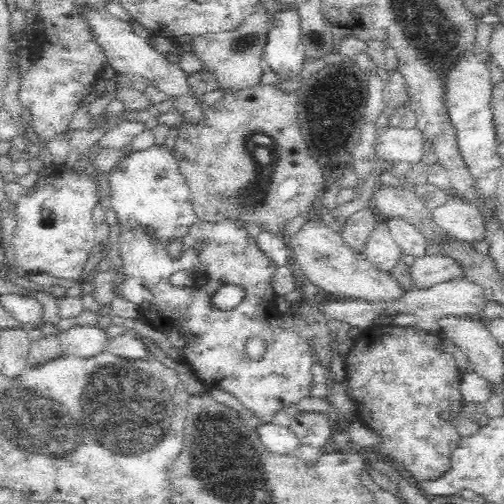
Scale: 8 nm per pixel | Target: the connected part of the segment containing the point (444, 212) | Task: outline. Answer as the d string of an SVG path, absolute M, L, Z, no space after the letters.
M458 196L449 197L445 204L433 210L433 219L447 236L462 243L472 245L487 240L482 213Z

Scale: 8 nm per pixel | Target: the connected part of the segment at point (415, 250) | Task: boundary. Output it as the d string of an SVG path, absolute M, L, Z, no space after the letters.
M402 219L387 221L394 241L400 247L401 254L415 259L426 255L428 240L420 231Z

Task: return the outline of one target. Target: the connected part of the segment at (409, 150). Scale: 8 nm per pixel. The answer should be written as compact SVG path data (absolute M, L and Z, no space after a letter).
M388 126L378 135L375 150L380 160L404 160L418 164L426 148L420 129Z

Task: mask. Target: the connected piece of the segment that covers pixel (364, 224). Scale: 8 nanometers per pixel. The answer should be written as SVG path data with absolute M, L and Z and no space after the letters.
M366 208L354 213L343 224L340 230L343 241L356 257L364 256L365 246L374 230L376 220L372 210Z

